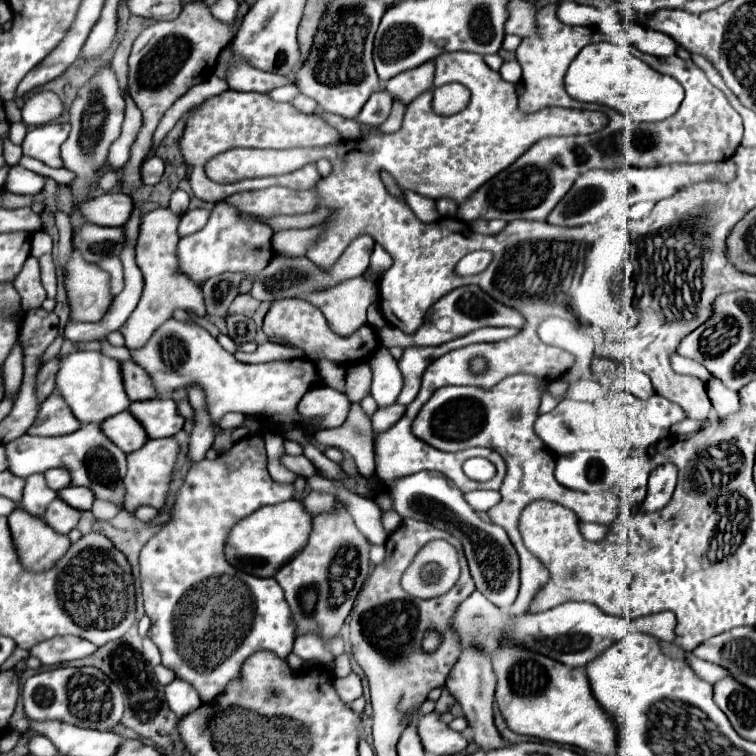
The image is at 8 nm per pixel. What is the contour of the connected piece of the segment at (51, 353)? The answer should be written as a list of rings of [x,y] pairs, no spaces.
[[[59,335],[58,338],[56,338],[54,342],[46,349],[45,353],[40,356],[40,366],[44,364],[42,362],[46,362],[59,355],[63,340],[64,337]]]

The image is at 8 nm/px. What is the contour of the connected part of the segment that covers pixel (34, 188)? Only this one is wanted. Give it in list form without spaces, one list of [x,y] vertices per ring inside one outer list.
[[[12,166],[10,168],[10,174],[6,178],[6,184],[4,188],[8,192],[14,192],[14,194],[36,194],[38,190],[42,190],[46,184],[46,178],[40,176],[40,174],[34,174],[22,166]]]

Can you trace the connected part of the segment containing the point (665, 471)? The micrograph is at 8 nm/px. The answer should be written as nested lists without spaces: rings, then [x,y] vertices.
[[[662,464],[652,472],[656,472],[656,474],[649,476],[646,498],[640,504],[642,512],[652,512],[652,510],[664,508],[676,488],[676,466],[674,464]]]

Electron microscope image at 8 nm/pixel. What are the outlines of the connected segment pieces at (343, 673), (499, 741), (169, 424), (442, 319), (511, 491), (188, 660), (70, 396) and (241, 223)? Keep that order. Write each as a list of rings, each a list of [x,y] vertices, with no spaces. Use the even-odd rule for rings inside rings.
[[[341,655],[335,659],[336,677],[346,677],[352,672],[350,659],[347,655]]]
[[[464,648],[452,674],[446,680],[448,690],[452,696],[460,702],[464,716],[468,720],[468,726],[474,730],[474,742],[484,750],[496,750],[506,746],[506,740],[500,736],[500,732],[494,726],[492,720],[492,704],[494,704],[494,690],[496,690],[496,676],[492,672],[492,662],[488,656],[480,654],[476,648]]]
[[[172,398],[132,402],[128,412],[144,426],[148,438],[168,438],[180,432],[184,426],[184,418],[178,414],[176,402]]]
[[[460,286],[452,292],[448,292],[446,296],[442,296],[430,310],[428,310],[428,318],[424,322],[424,326],[416,332],[416,334],[404,334],[402,330],[386,324],[384,328],[378,330],[378,338],[382,342],[382,346],[386,348],[392,348],[392,346],[402,346],[402,348],[410,348],[412,344],[420,344],[420,346],[438,346],[438,344],[444,344],[448,340],[454,340],[454,338],[460,338],[472,330],[478,330],[478,328],[484,328],[484,326],[514,326],[514,328],[522,328],[524,324],[524,318],[492,300],[480,286]]]
[[[532,374],[506,376],[490,390],[482,390],[476,386],[444,386],[432,394],[432,398],[422,406],[416,420],[412,422],[412,432],[424,442],[432,442],[436,448],[466,450],[472,446],[488,446],[500,452],[500,456],[506,460],[508,472],[500,488],[502,500],[486,514],[494,524],[502,526],[508,532],[520,556],[520,594],[508,608],[508,612],[512,614],[526,612],[530,600],[544,586],[544,582],[548,582],[550,576],[544,564],[534,558],[522,544],[518,518],[526,504],[530,504],[532,500],[553,501],[574,510],[580,522],[598,522],[606,526],[612,524],[612,520],[616,520],[616,516],[620,514],[618,488],[608,488],[608,492],[576,492],[556,482],[556,454],[536,436],[536,430],[532,428],[536,416],[540,416],[540,392],[542,388]],[[514,410],[518,412],[518,418],[510,418],[510,412]]]
[[[246,436],[236,442],[230,452],[218,456],[216,460],[202,460],[200,464],[192,466],[176,494],[172,520],[164,524],[140,552],[144,608],[152,620],[148,638],[160,648],[162,664],[170,668],[178,680],[192,684],[202,704],[212,704],[212,700],[224,696],[228,684],[240,678],[244,660],[248,660],[248,656],[254,652],[268,650],[286,660],[294,646],[294,622],[278,582],[274,578],[256,578],[244,574],[224,560],[224,542],[228,530],[238,520],[262,506],[286,502],[294,496],[294,486],[274,482],[266,466],[266,450],[260,436]]]
[[[76,350],[68,356],[62,356],[56,374],[56,392],[60,392],[82,424],[100,424],[100,420],[124,412],[130,404],[120,376],[120,362],[104,356],[102,352]]]
[[[216,204],[208,224],[196,234],[184,236],[178,242],[178,270],[188,276],[192,282],[202,284],[210,276],[218,276],[222,272],[242,272],[246,274],[244,292],[250,290],[250,280],[256,276],[272,258],[270,246],[272,230],[260,222],[246,222],[240,218],[240,212],[228,204]]]

